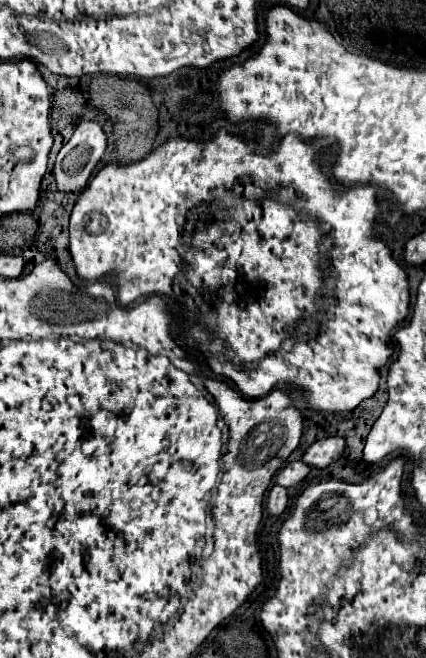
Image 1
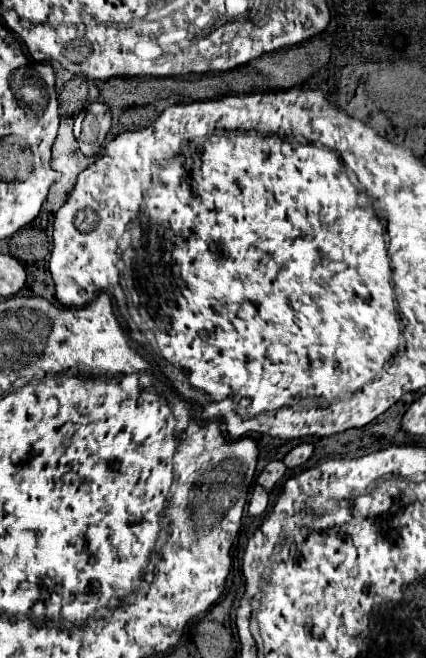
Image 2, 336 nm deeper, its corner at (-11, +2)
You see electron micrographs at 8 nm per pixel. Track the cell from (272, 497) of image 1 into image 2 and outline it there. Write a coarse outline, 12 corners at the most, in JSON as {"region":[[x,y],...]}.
{"region":[[255,486],[249,500],[251,516],[265,512],[269,494],[263,486]]}

